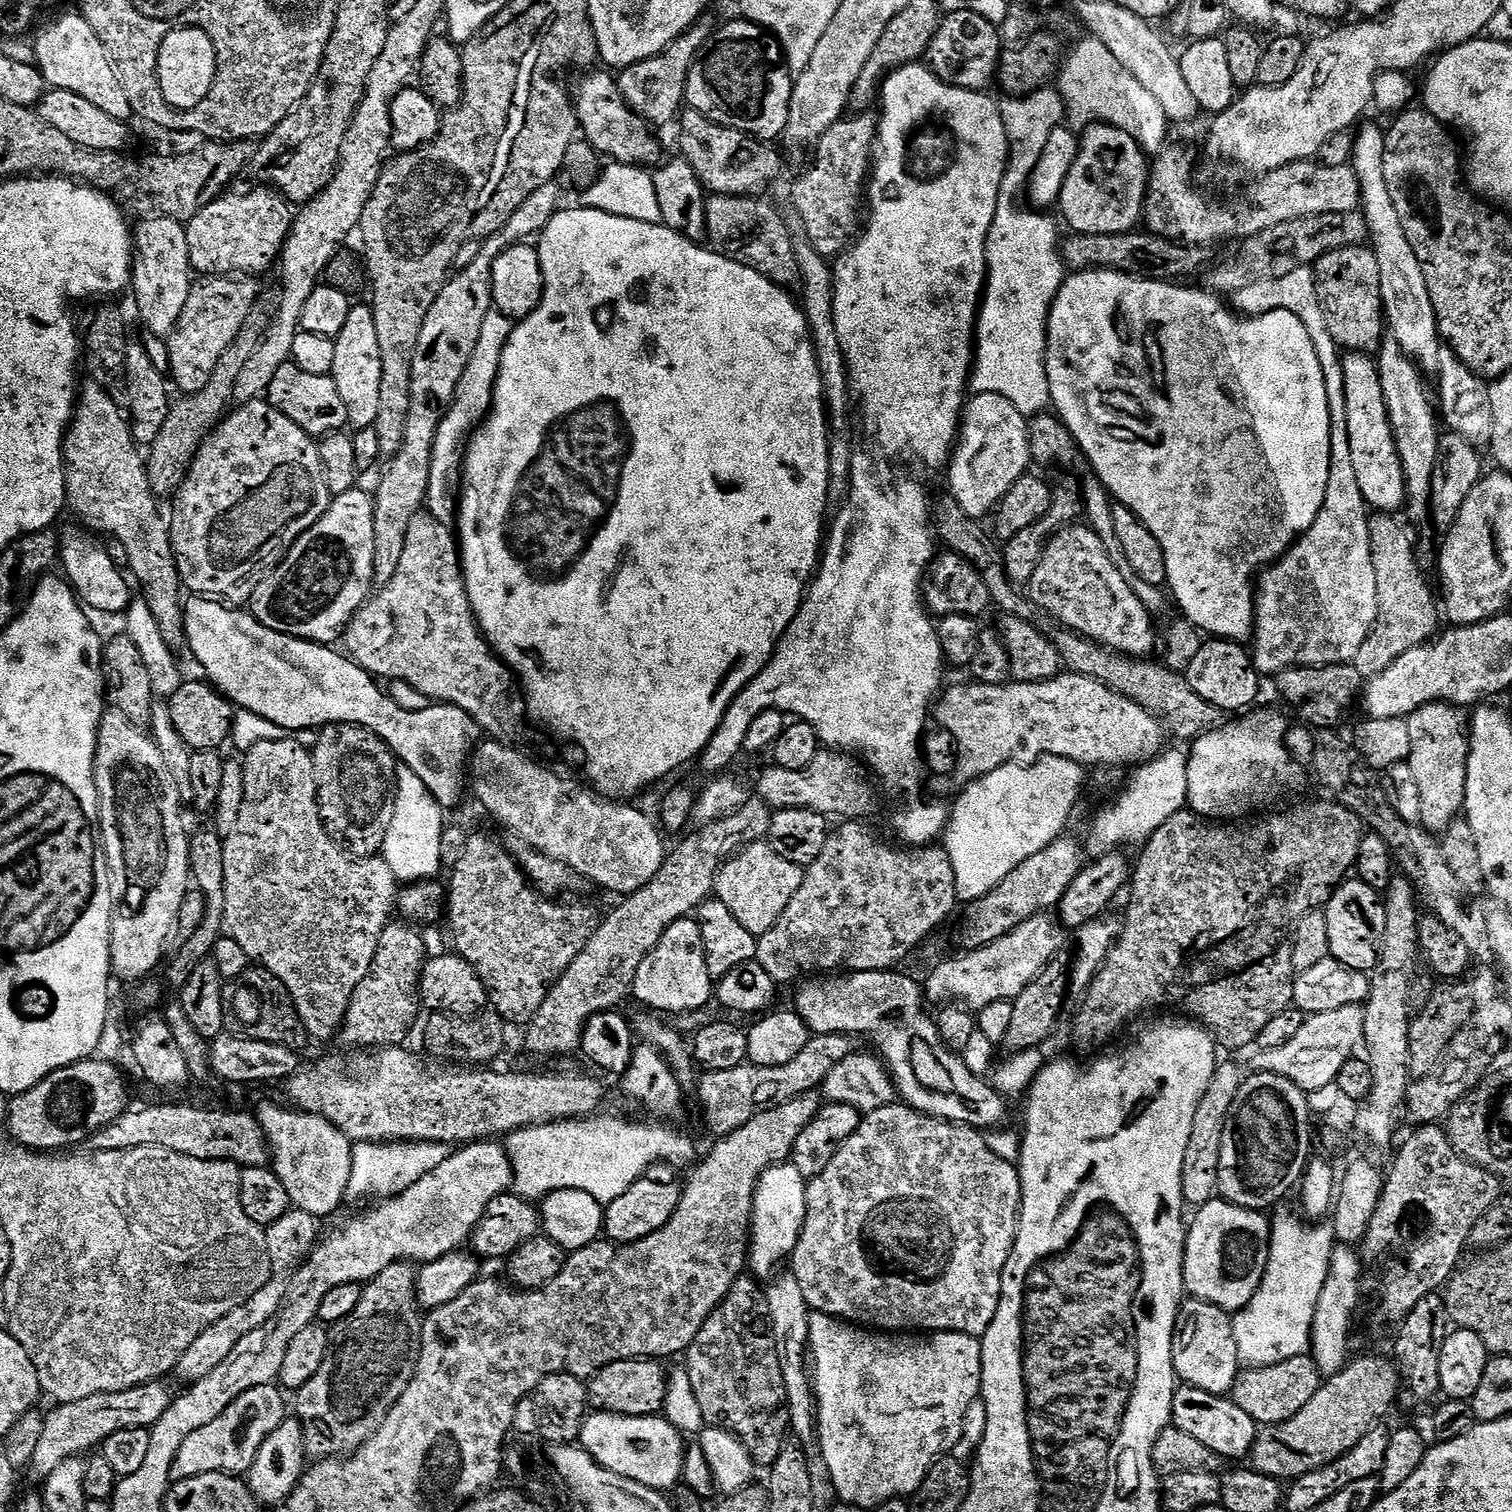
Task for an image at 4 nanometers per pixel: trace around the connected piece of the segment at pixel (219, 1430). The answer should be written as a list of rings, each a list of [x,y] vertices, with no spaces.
[[[276,1384],[266,1386],[254,1386],[254,1390],[246,1390],[214,1422],[202,1426],[202,1430],[194,1430],[186,1442],[182,1442],[182,1450],[174,1458],[172,1467],[173,1481],[194,1478],[198,1474],[210,1474],[211,1472],[230,1472],[233,1474],[247,1473],[251,1468],[262,1442],[282,1426],[286,1418],[284,1412],[284,1396]]]

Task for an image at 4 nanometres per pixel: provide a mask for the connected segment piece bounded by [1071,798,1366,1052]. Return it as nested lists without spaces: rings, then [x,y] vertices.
[[[1327,799],[1312,800],[1309,804],[1300,804],[1297,808],[1288,808],[1285,812],[1276,812],[1273,816],[1264,816],[1261,820],[1253,819],[1251,822],[1213,822],[1191,810],[1174,814],[1169,820],[1162,822],[1162,826],[1154,830],[1152,837],[1144,841],[1139,849],[1140,857],[1134,860],[1130,881],[1132,893],[1128,896],[1128,913],[1125,914],[1124,920],[1122,916],[1120,939],[1108,952],[1103,966],[1088,988],[1088,993],[1075,1009],[1074,1019],[1071,1021],[1073,1042],[1082,1051],[1088,1052],[1095,1044],[1110,1043],[1116,1032],[1122,1031],[1135,1016],[1140,1016],[1143,1012],[1152,1012],[1155,1008],[1177,1008],[1201,1028],[1208,1029],[1221,1049],[1255,1045],[1262,1028],[1292,1004],[1292,939],[1296,927],[1306,914],[1323,909],[1335,889],[1344,883],[1349,873],[1355,869],[1358,846],[1366,834],[1366,825],[1358,814],[1336,803],[1335,799]]]

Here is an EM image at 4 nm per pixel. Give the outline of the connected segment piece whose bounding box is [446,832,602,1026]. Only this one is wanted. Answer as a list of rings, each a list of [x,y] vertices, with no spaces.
[[[476,832],[467,837],[464,841],[464,849],[460,852],[459,858],[455,864],[451,865],[450,872],[452,877],[446,880],[446,920],[448,916],[448,924],[452,927],[452,940],[456,943],[455,951],[466,962],[470,962],[470,966],[474,966],[474,970],[478,974],[478,978],[482,978],[482,986],[488,991],[488,1004],[491,1011],[500,1015],[505,1025],[520,1024],[519,1026],[527,1026],[534,1018],[534,1014],[538,1014],[538,1006],[542,1006],[542,1002],[548,997],[548,989],[560,979],[560,976],[570,966],[570,962],[574,962],[574,958],[582,950],[586,948],[587,942],[594,936],[600,921],[602,912],[584,902],[574,902],[571,906],[558,904],[559,901],[553,900],[551,897],[543,896],[532,884],[529,879],[521,871],[515,857],[507,847],[500,845],[492,836],[487,836],[484,832]]]

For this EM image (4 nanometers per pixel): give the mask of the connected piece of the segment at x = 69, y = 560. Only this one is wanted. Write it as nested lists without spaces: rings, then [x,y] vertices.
[[[88,530],[79,531],[70,532],[60,540],[58,562],[66,572],[65,577],[72,585],[77,599],[93,613],[96,611],[102,614],[123,615],[132,603],[129,579],[122,576],[121,567],[111,561],[107,545],[95,533]]]

